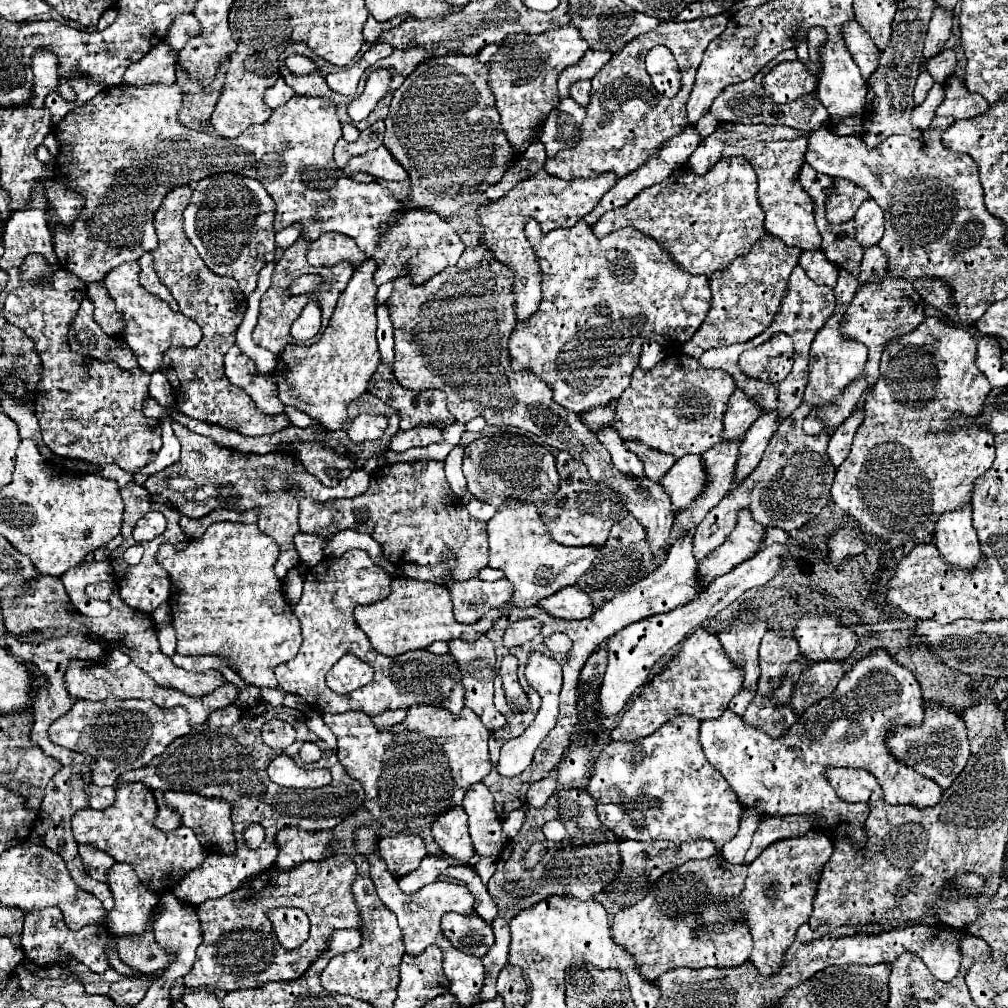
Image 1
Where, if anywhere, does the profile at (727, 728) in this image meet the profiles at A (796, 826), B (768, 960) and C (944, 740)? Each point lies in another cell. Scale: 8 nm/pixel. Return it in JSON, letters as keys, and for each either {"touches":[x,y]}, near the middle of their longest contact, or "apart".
{"A":{"touches":[796,814]},"B":{"touches":[824,832]},"C":{"touches":[902,760]}}

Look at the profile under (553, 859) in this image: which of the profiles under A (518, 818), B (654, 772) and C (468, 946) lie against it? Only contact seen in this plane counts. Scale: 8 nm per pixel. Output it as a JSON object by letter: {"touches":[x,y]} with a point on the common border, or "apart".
{"A":{"touches":[522,824]},"B":{"touches":[596,805]},"C":{"touches":[494,939]}}

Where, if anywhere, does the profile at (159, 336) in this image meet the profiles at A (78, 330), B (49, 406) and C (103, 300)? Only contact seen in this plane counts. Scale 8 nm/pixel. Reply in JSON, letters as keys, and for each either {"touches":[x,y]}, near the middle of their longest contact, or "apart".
{"A":{"touches":[131,350]},"B":{"touches":[144,370]},"C":{"touches":[114,307]}}

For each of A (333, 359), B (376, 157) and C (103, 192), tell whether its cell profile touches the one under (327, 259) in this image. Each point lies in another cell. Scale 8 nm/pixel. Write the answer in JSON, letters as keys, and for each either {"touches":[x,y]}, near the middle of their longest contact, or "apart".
{"A":{"touches":[361,263]},"B":"apart","C":{"touches":[347,236]}}

